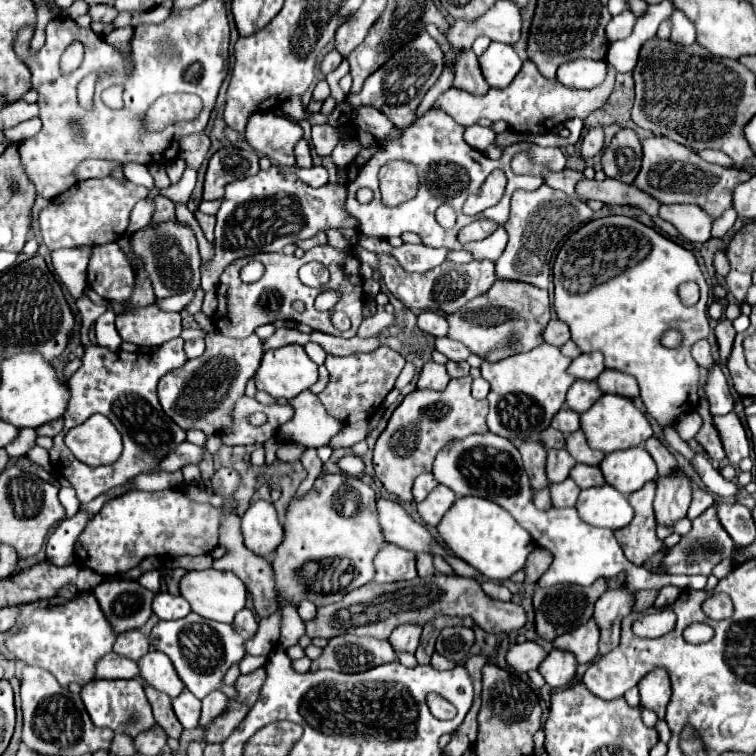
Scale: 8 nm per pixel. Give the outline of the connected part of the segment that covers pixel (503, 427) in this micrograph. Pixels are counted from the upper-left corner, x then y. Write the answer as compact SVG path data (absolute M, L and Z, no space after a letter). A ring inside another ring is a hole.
M541 344L539 348L513 354L499 362L483 362L483 378L491 384L491 392L487 396L489 430L517 444L523 440L537 440L551 424L551 418L563 408L567 390L575 382L575 378L567 372L569 364L571 360L551 344Z

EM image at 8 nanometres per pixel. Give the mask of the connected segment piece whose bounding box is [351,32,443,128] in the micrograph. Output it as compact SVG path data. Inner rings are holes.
M421 32L415 40L405 44L403 48L399 48L377 72L373 72L365 80L361 92L351 98L351 104L359 106L363 102L363 104L375 106L395 126L407 128L413 122L415 110L421 104L423 96L439 80L441 72L443 72L443 52L441 52L439 44L427 32Z

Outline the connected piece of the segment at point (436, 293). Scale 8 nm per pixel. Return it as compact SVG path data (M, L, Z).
M379 254L379 270L383 274L383 282L387 290L401 300L409 310L431 310L441 316L447 316L449 312L459 312L469 300L483 296L495 282L495 266L491 260L475 260L469 264L455 264L455 262L443 262L441 266L425 272L415 274L407 272L399 266L399 262L393 256Z

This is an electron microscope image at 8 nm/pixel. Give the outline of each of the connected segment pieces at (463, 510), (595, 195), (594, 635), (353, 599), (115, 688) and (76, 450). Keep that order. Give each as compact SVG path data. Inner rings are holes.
M465 496L455 500L455 504L449 508L441 524L437 526L437 530L445 544L461 560L465 560L491 580L511 578L517 570L525 566L529 552L533 552L535 548L529 532L521 524L517 524L517 520L505 508L487 498Z
M605 178L603 182L597 180L583 180L577 184L577 194L589 200L601 200L603 204L617 204L617 206L635 206L647 212L651 218L659 216L659 206L653 196L641 192L635 184L625 184L613 178Z
M591 618L587 624L575 628L573 632L567 632L553 640L553 646L557 650L569 650L577 656L577 662L589 664L597 658L597 644L599 644L599 628L597 622Z
M435 574L431 578L415 578L409 582L395 582L395 584L369 582L345 594L343 600L317 608L317 616L305 622L305 634L309 638L321 636L327 640L341 634L387 638L403 622L425 624L427 620L441 614L461 616L461 618L471 616L485 632L493 632L493 634L519 630L527 622L527 614L521 604L499 602L489 598L473 578Z
M91 680L83 686L81 698L93 724L99 728L109 728L115 734L127 734L135 738L137 734L151 730L157 724L139 680Z
M93 414L83 424L65 434L67 448L77 460L93 464L111 464L123 452L121 434L103 414Z

